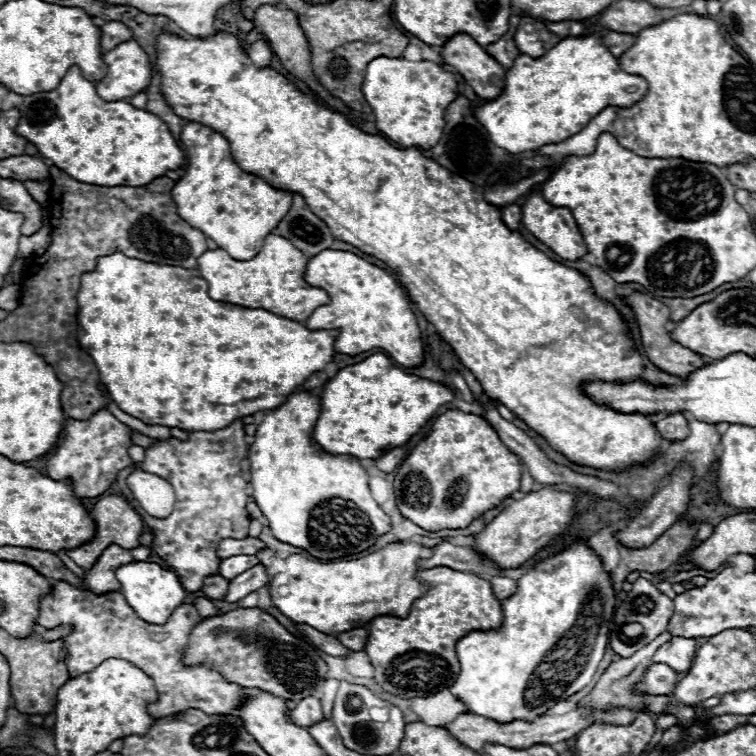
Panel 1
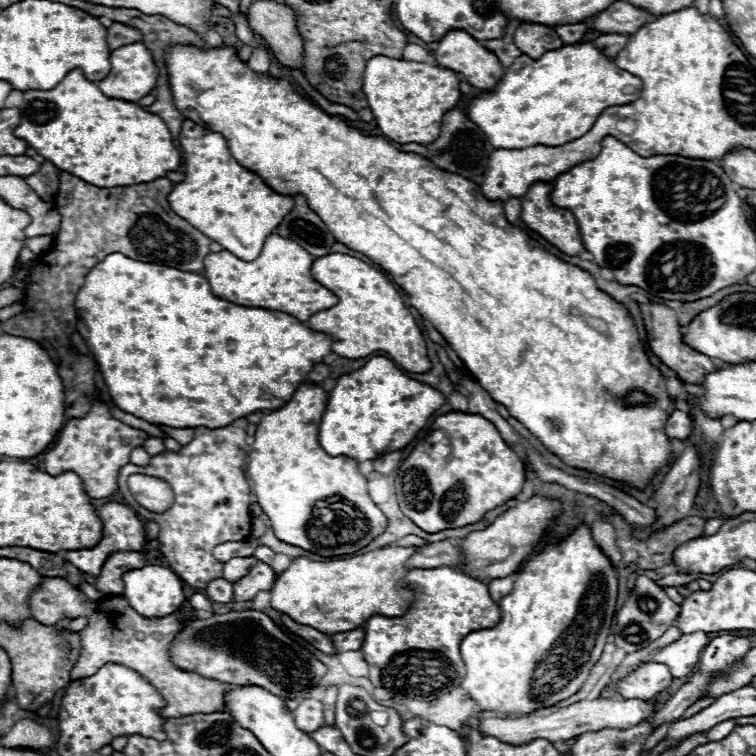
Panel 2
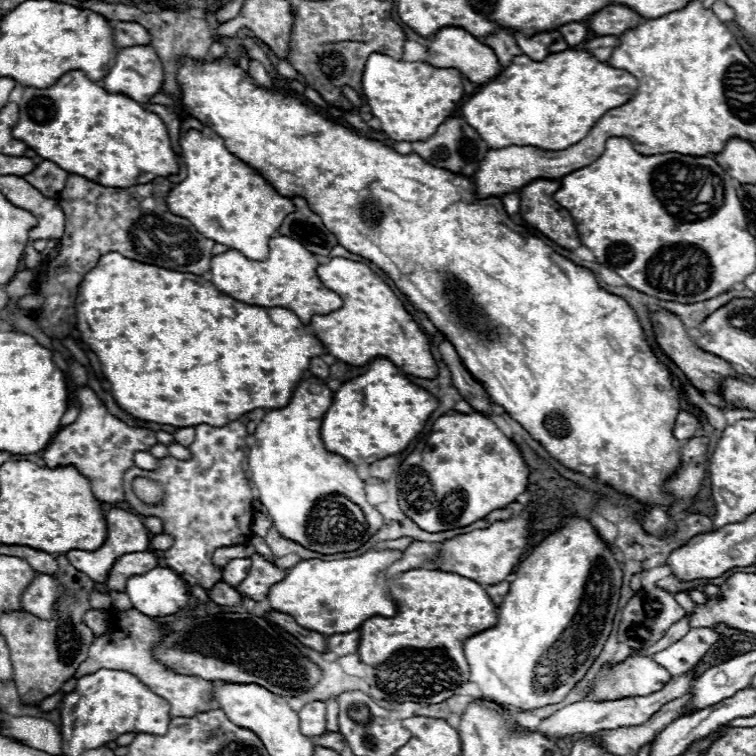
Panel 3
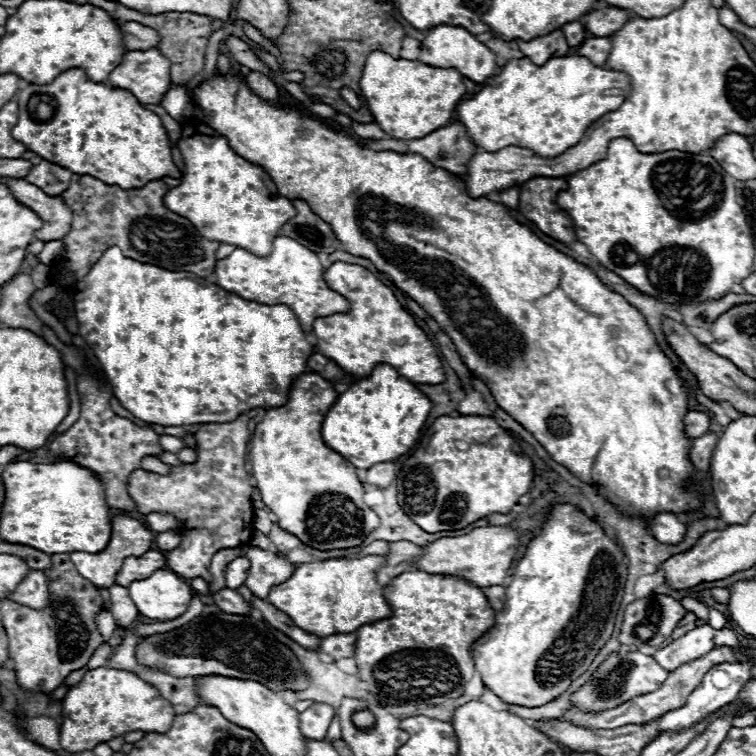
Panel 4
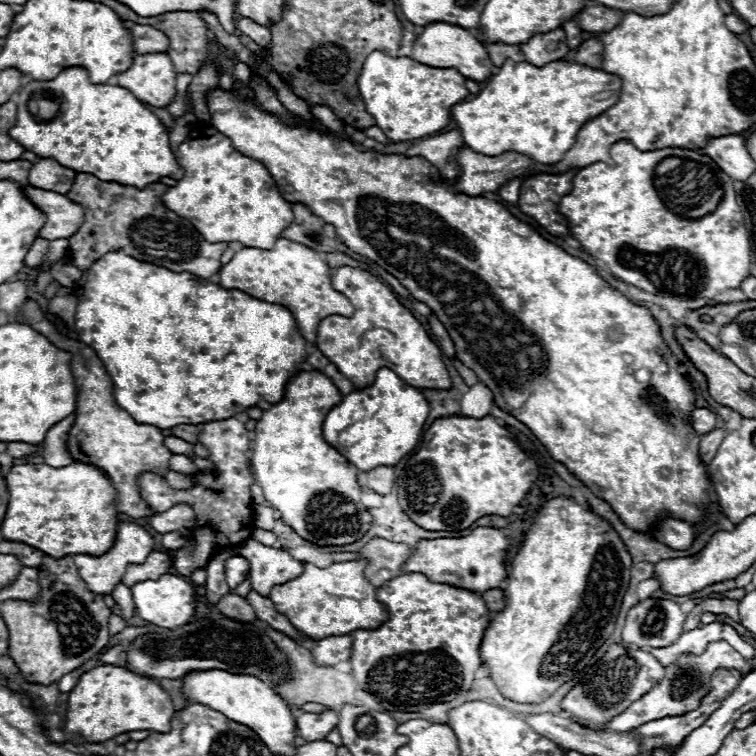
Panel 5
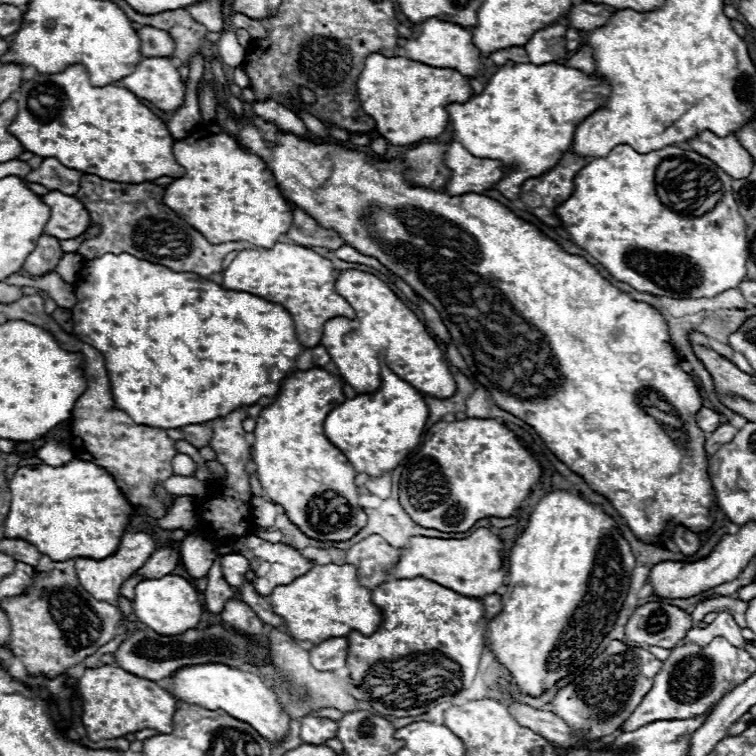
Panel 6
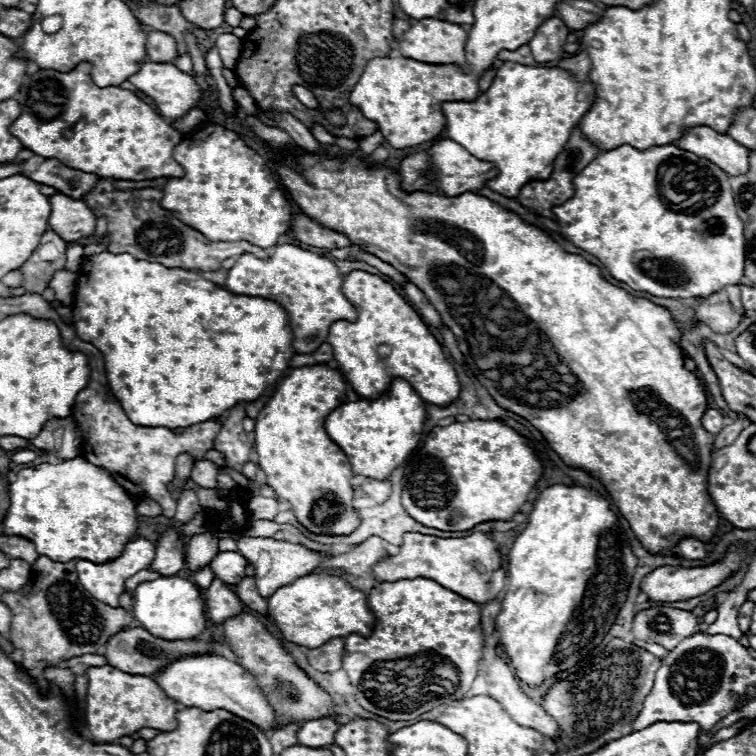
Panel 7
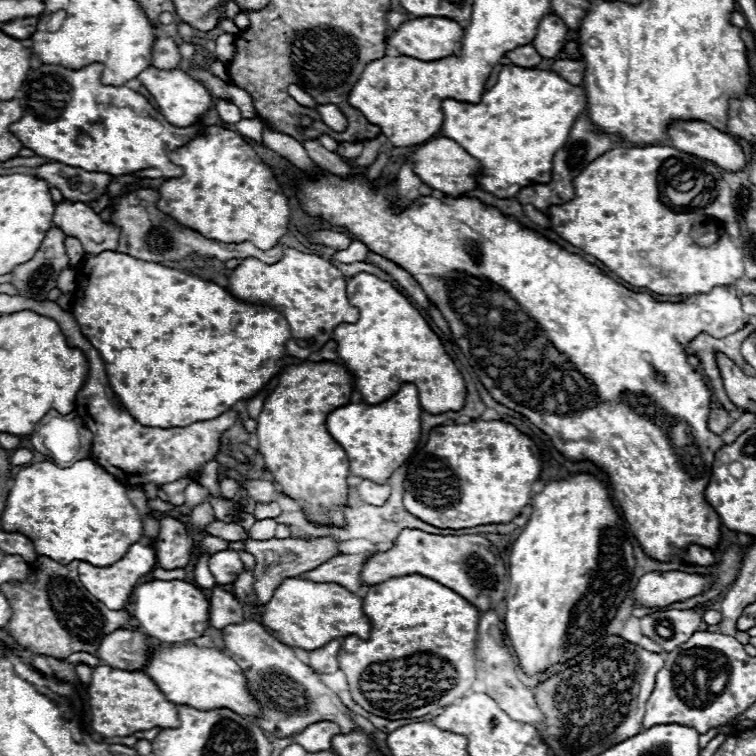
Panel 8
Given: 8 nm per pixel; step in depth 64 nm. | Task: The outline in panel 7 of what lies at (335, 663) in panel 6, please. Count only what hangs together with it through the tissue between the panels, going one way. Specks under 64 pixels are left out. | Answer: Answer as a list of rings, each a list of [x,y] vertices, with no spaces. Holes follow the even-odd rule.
[[[332,638],[326,644],[308,650],[308,662],[316,670],[336,672],[336,670],[342,668],[342,654],[344,654],[344,640]]]

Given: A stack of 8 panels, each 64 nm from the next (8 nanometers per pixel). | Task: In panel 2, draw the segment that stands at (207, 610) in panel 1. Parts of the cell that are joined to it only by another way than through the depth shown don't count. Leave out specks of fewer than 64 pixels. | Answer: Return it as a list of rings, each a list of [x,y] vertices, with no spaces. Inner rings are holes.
[[[194,592],[192,596],[190,596],[190,604],[196,608],[196,610],[212,610],[212,602],[210,602],[210,598],[206,596],[206,594],[202,594],[202,592]]]

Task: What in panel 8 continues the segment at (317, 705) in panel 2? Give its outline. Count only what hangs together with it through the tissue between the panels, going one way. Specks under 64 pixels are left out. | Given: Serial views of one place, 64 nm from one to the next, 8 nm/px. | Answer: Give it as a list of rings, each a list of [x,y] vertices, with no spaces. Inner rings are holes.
[[[316,722],[298,734],[294,742],[300,742],[304,750],[330,750],[330,742],[338,732],[340,728],[334,722]]]

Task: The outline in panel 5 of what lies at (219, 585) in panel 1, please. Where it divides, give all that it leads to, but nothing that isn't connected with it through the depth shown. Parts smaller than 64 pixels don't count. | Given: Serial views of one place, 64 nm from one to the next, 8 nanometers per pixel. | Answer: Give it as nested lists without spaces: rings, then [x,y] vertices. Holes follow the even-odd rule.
[[[228,594],[218,602],[218,610],[226,616],[226,618],[236,618],[236,622],[248,622],[254,624],[256,622],[256,614],[252,610],[252,606],[236,594]]]

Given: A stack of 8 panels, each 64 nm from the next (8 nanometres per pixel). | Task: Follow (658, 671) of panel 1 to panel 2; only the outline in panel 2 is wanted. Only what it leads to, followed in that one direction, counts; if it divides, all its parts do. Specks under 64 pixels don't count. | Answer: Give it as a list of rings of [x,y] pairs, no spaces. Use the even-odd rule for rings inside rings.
[[[642,662],[632,674],[618,680],[616,690],[626,696],[640,696],[642,700],[654,698],[660,692],[666,692],[674,682],[674,676],[670,674],[668,666],[658,662]]]

